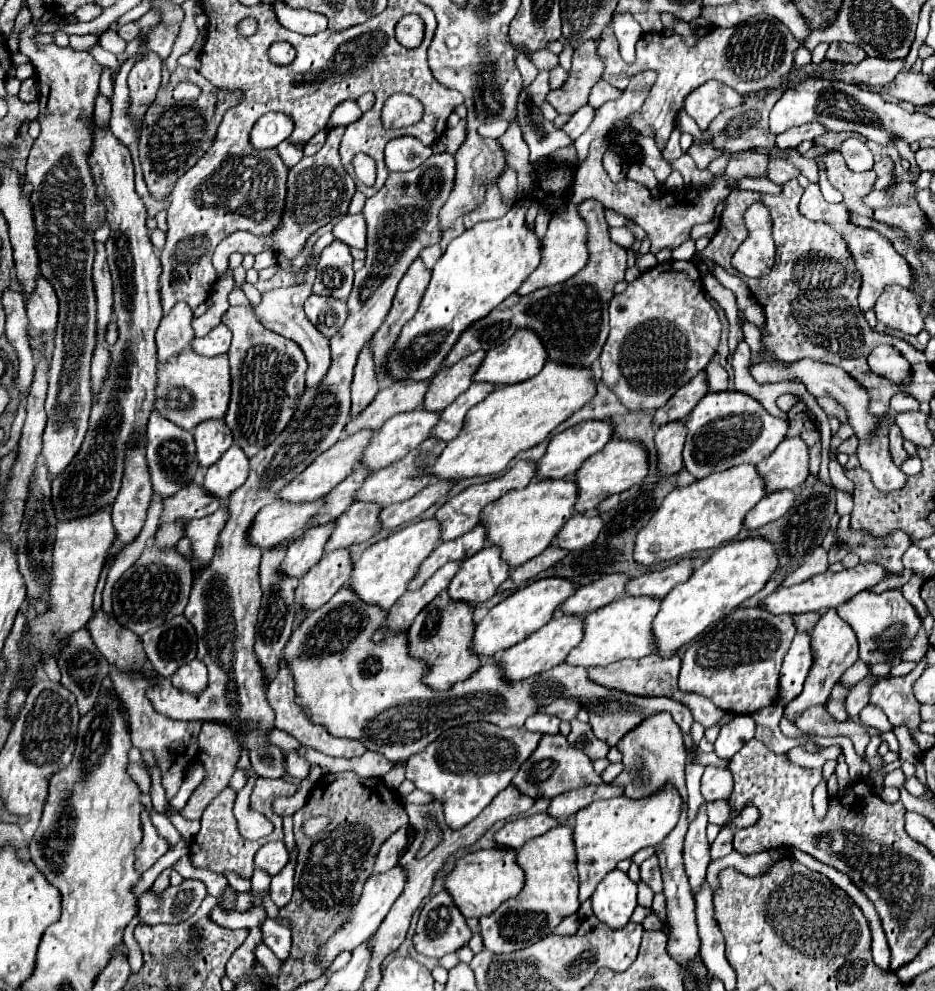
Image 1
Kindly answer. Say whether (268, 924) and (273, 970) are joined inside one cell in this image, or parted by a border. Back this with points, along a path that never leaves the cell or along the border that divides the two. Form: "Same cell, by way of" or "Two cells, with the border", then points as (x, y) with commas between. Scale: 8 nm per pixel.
Two cells, with the border (262, 941), (283, 962)

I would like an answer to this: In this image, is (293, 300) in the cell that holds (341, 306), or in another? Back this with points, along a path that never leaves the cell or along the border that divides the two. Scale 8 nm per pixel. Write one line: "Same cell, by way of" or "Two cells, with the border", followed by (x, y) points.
Two cells, with the border (312, 293), (309, 293), (308, 299), (304, 304), (305, 315), (325, 337), (330, 338)

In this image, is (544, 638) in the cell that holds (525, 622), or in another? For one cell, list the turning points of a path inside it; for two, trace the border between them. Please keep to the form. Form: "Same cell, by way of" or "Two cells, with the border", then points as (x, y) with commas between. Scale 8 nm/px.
Two cells, with the border (495, 659), (498, 654), (524, 641), (529, 635), (541, 629), (556, 614)

